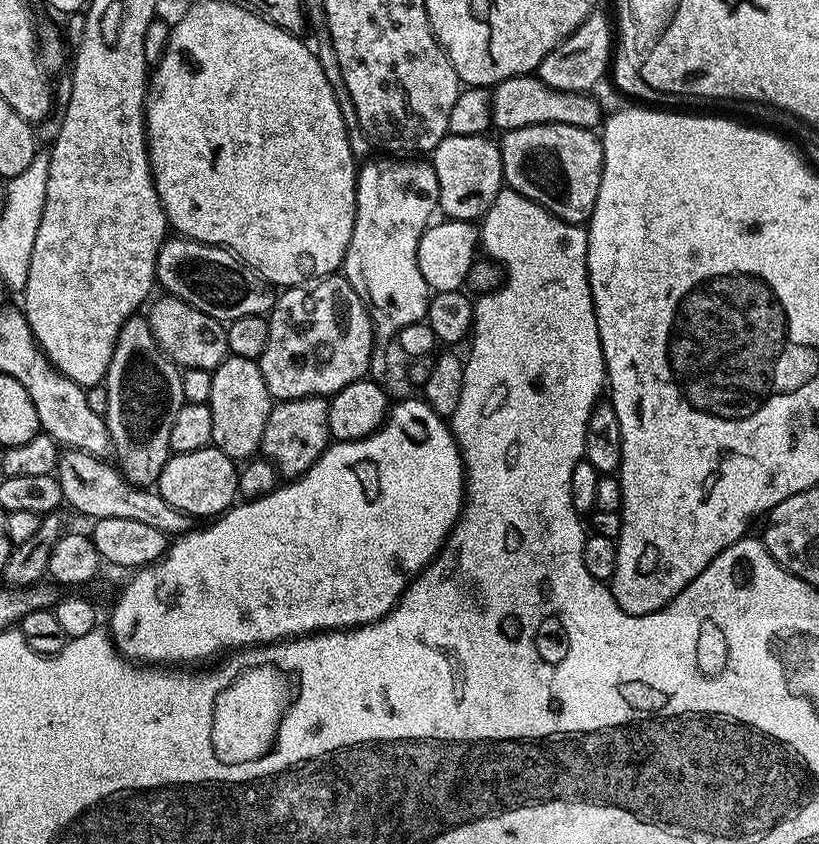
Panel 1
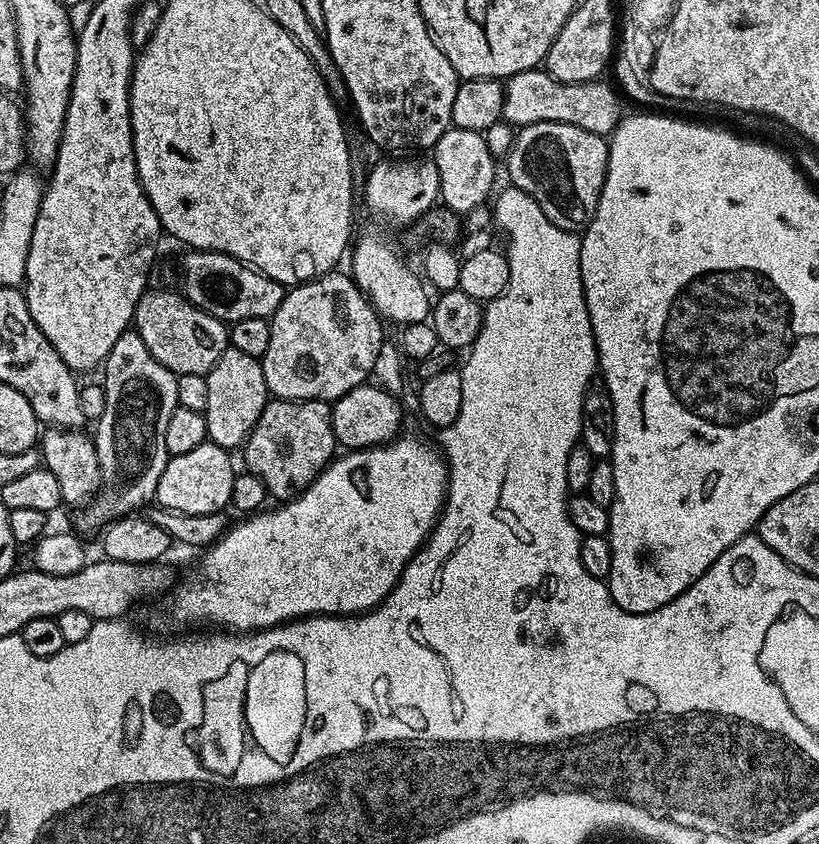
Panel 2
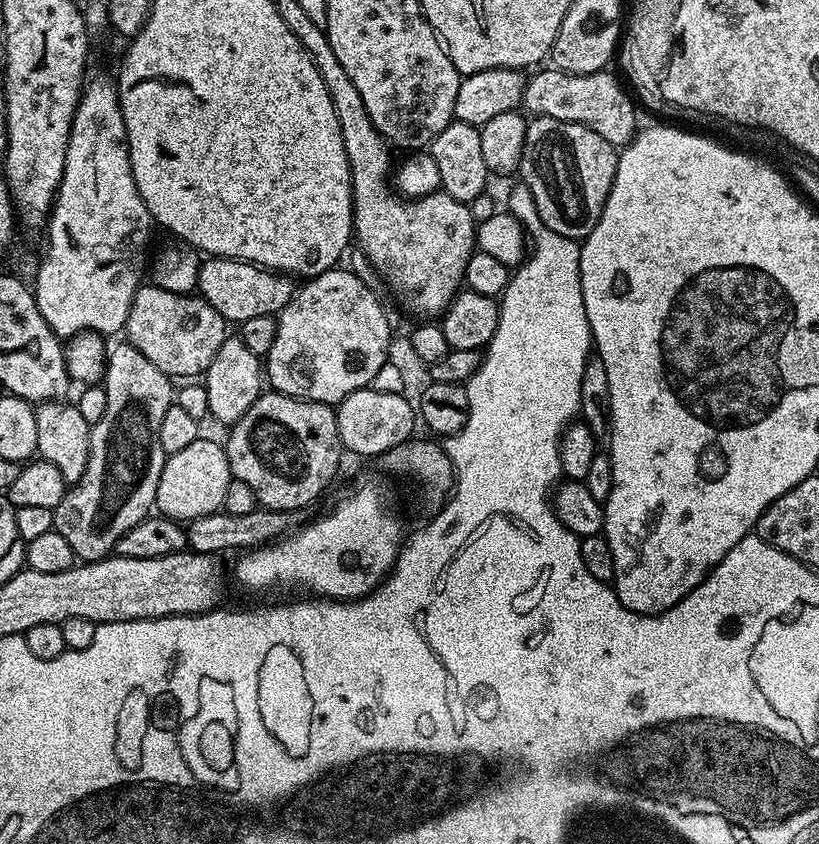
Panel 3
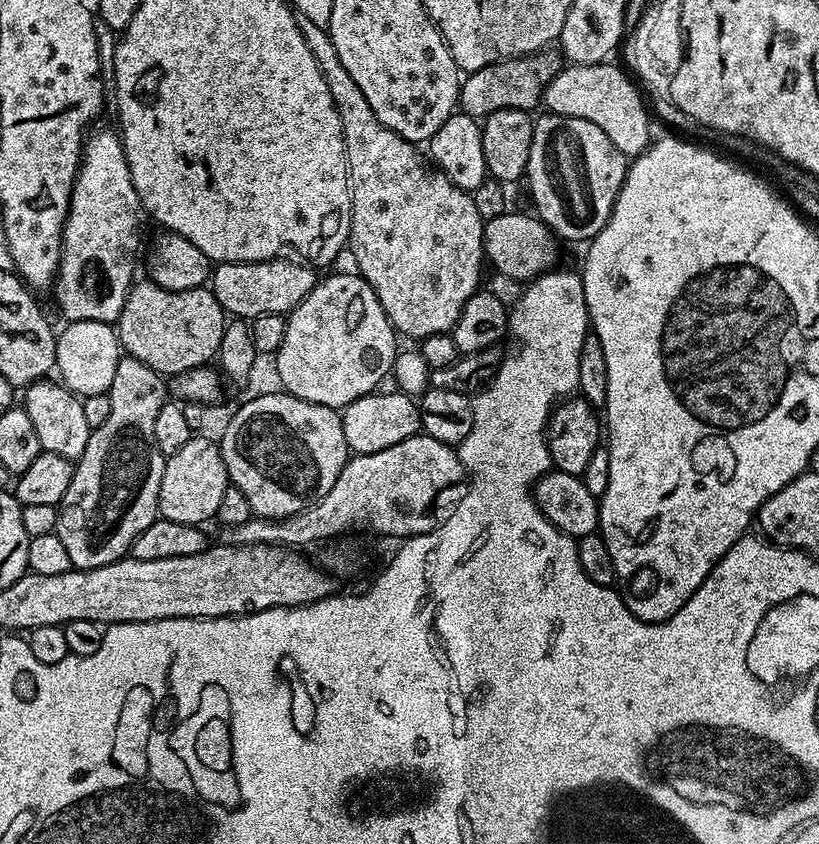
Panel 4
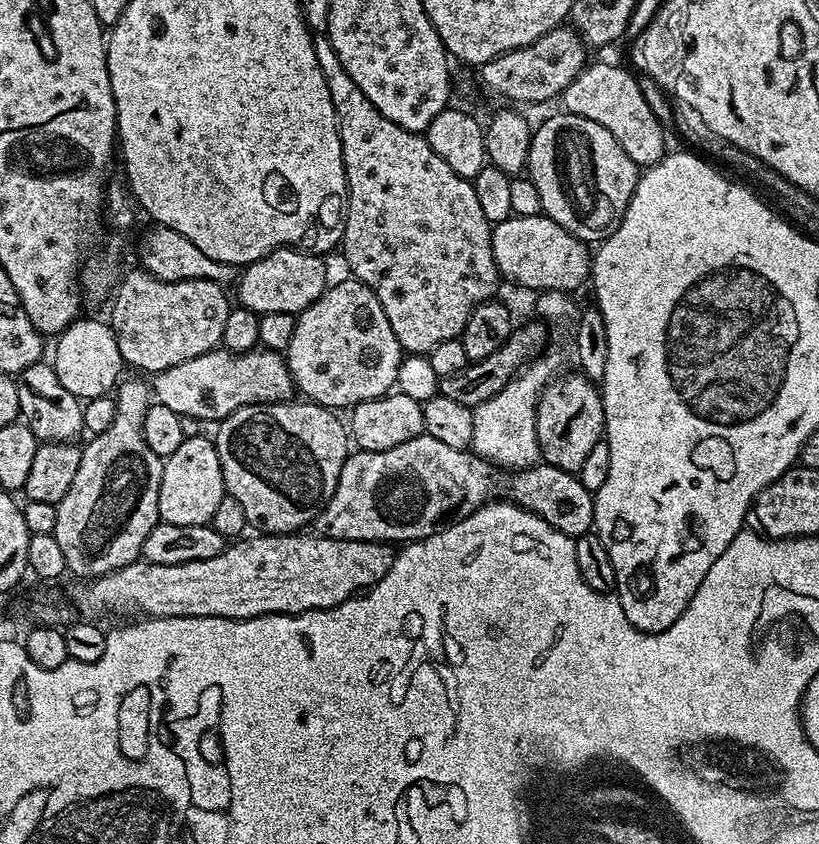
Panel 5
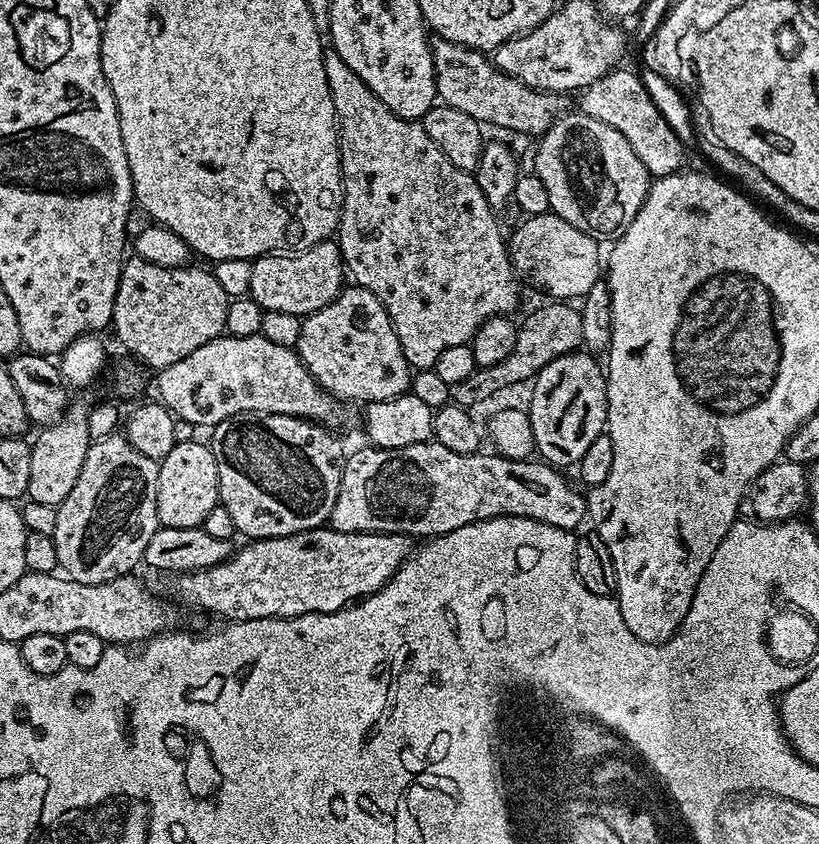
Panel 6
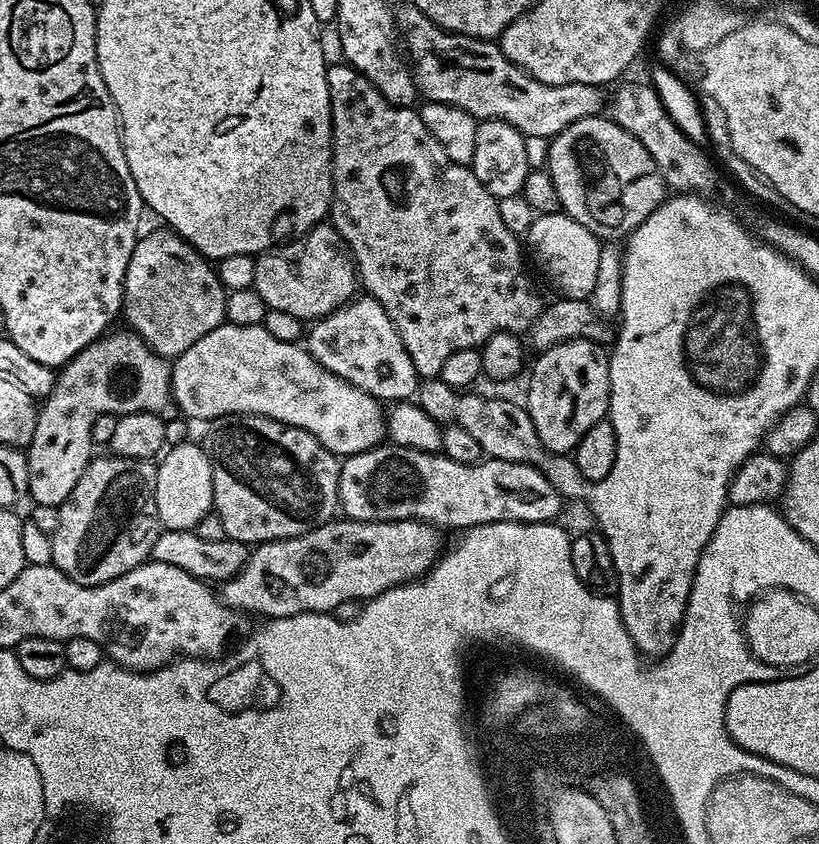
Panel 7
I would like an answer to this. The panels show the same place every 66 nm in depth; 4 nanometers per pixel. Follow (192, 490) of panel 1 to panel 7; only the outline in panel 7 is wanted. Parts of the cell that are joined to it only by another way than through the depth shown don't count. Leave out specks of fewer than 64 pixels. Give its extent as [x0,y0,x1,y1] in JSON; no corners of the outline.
[154,442,214,532]

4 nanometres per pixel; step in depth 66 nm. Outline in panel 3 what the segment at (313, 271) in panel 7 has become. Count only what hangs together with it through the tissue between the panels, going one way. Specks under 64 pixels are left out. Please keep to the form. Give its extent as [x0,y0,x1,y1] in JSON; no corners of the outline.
[196,258,297,322]

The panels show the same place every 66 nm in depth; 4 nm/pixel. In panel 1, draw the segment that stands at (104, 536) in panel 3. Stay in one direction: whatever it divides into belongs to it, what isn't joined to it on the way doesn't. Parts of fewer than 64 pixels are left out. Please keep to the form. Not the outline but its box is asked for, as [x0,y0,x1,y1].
[104,315,185,486]

